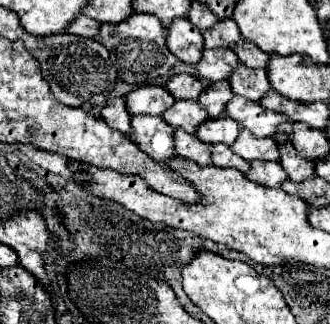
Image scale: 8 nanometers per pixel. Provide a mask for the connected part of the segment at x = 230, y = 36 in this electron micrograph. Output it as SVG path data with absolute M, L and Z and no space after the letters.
M221 19L215 27L203 31L203 37L205 37L205 49L217 49L235 45L235 41L241 39L241 33L231 19Z

